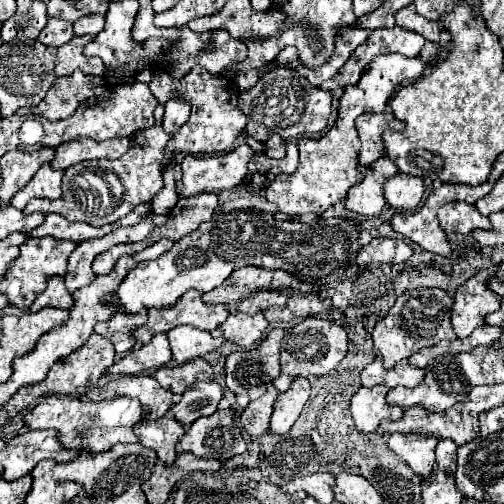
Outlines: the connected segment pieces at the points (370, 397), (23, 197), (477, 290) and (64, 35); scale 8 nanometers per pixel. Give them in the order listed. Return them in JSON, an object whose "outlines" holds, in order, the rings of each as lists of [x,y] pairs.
{"outlines":[[[[387,386],[359,388],[355,392],[355,396],[351,398],[351,416],[353,416],[359,432],[365,432],[365,434],[375,432],[383,418],[399,420],[403,416],[401,408],[389,406],[385,402],[387,392],[389,392]]],[[[49,164],[39,168],[39,172],[33,176],[31,184],[27,184],[19,194],[13,196],[11,206],[15,208],[25,208],[31,198],[49,198],[57,200],[61,196],[61,178],[63,174],[53,170]]],[[[495,268],[481,270],[461,284],[453,296],[451,324],[459,338],[467,338],[479,328],[489,312],[499,310],[499,296],[487,290],[487,280],[495,274]]],[[[49,18],[47,28],[39,34],[39,42],[45,46],[61,46],[73,38],[73,24],[59,18]]]]}

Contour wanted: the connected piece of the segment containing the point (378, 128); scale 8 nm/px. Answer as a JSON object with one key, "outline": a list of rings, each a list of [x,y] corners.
{"outline":[[[363,114],[357,118],[357,130],[361,138],[361,152],[359,152],[359,166],[365,168],[373,164],[377,158],[385,154],[385,144],[383,144],[383,130],[387,128],[385,114]]]}

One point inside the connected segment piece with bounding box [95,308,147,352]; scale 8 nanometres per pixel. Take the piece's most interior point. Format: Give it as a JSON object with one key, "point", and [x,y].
{"point":[118,329]}

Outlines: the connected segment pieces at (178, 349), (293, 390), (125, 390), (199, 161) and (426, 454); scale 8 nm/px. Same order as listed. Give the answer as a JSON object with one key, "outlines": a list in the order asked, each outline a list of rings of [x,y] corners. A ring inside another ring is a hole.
{"outlines":[[[[193,326],[173,328],[171,332],[167,332],[167,338],[169,338],[169,344],[171,344],[173,360],[177,364],[205,356],[207,352],[219,348],[225,342],[223,336],[213,338],[209,332],[203,332],[203,330],[193,328]]],[[[299,378],[291,384],[291,388],[277,396],[273,404],[273,416],[271,416],[271,432],[275,434],[287,434],[295,420],[299,418],[307,398],[309,398],[311,386],[305,378]]],[[[121,376],[107,382],[101,388],[93,388],[85,392],[87,400],[111,400],[119,396],[133,396],[143,406],[143,418],[157,420],[161,418],[173,404],[173,394],[159,388],[157,380],[151,376]]],[[[247,144],[237,146],[225,154],[193,156],[187,154],[181,160],[181,184],[179,196],[195,196],[201,192],[215,192],[233,188],[247,174],[247,160],[251,158],[251,148]]],[[[391,434],[388,446],[411,466],[411,470],[417,476],[425,478],[433,472],[433,468],[435,468],[435,444],[431,444],[431,436]]]]}

